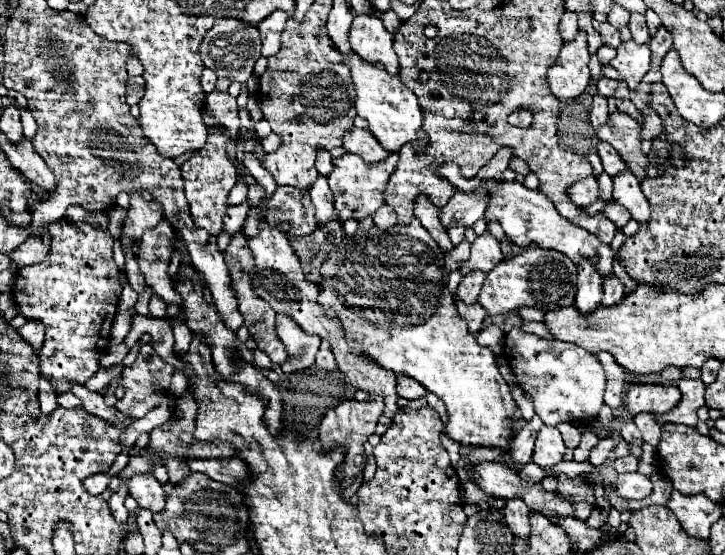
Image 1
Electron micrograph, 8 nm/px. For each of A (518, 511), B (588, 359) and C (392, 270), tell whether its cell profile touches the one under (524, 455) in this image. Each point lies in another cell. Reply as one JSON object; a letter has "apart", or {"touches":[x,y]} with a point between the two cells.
{"A":"apart","B":{"touches":[540,419]},"C":{"touches":[509,444]}}

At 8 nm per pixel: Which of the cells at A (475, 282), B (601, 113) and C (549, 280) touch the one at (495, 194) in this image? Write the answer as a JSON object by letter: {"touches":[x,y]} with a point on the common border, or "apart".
{"A":"apart","B":"apart","C":{"touches":[552,249]}}

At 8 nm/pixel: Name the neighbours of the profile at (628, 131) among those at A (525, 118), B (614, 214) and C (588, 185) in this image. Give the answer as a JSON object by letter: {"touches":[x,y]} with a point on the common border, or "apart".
{"A":"apart","B":"apart","C":"apart"}

